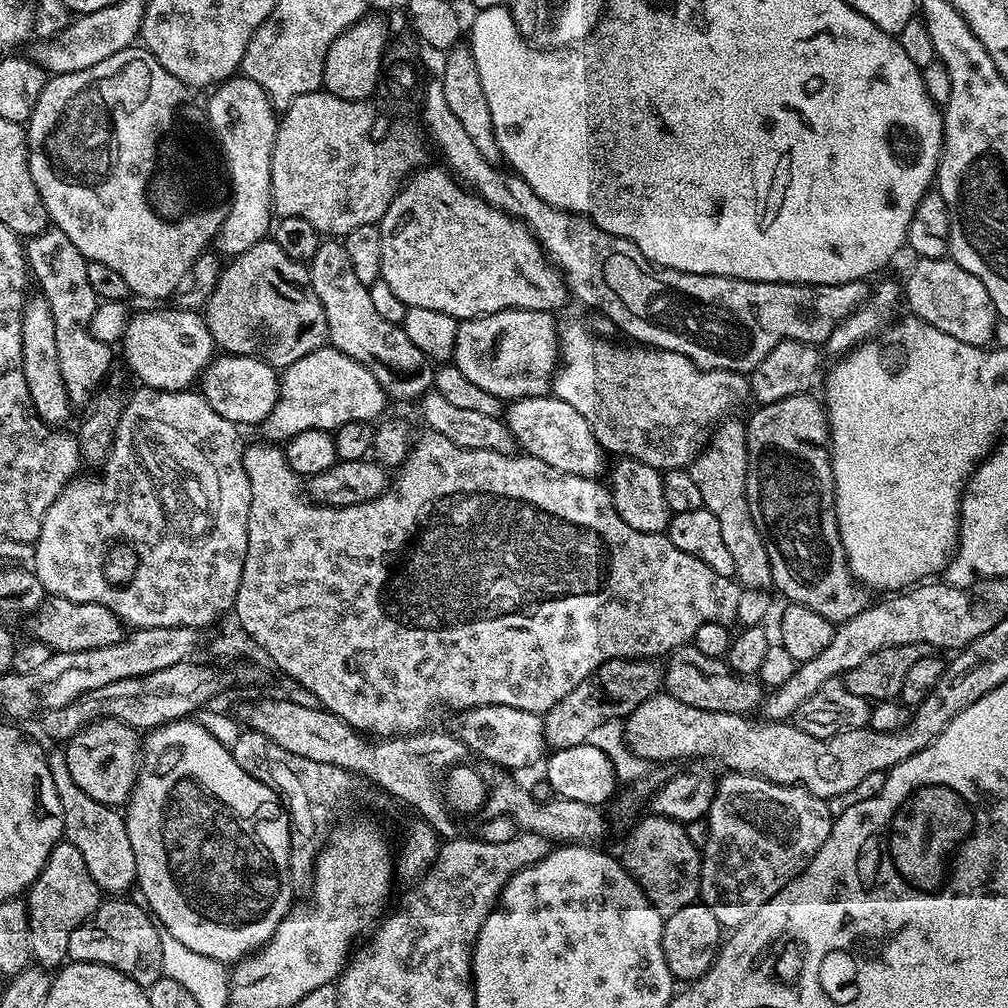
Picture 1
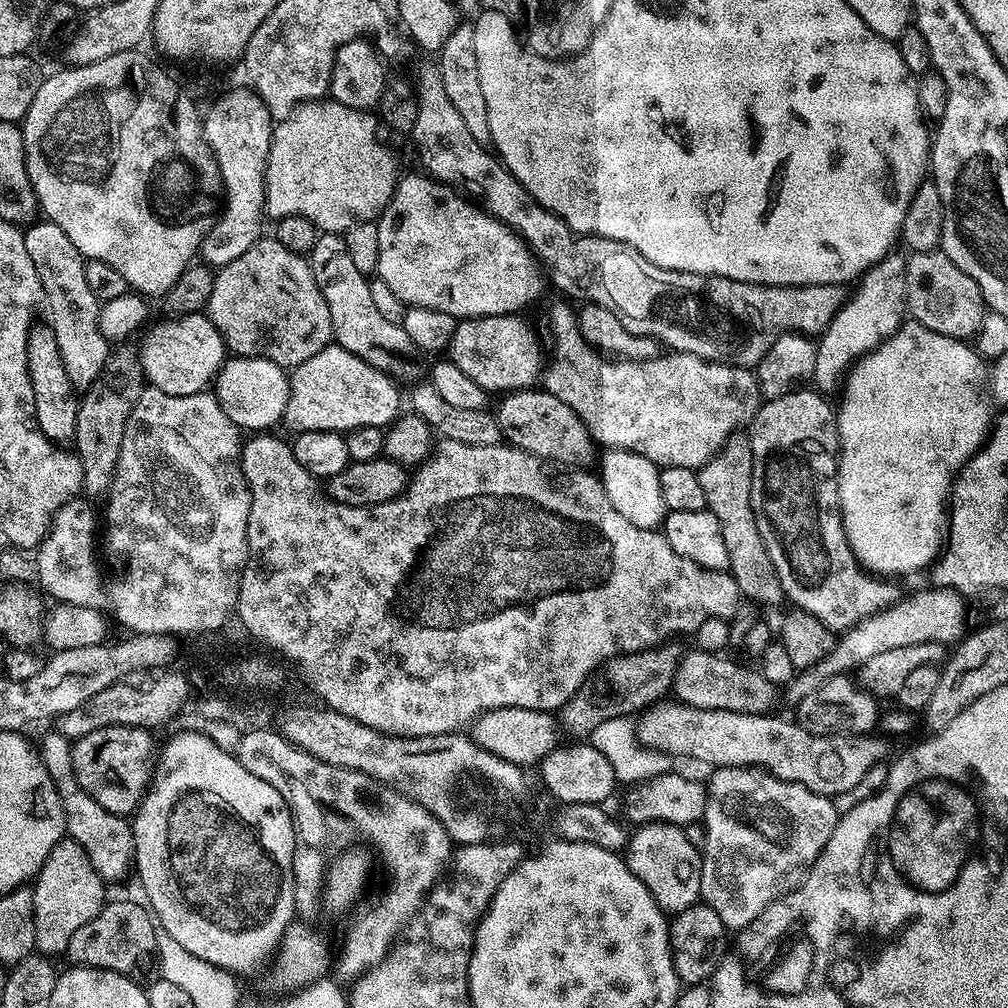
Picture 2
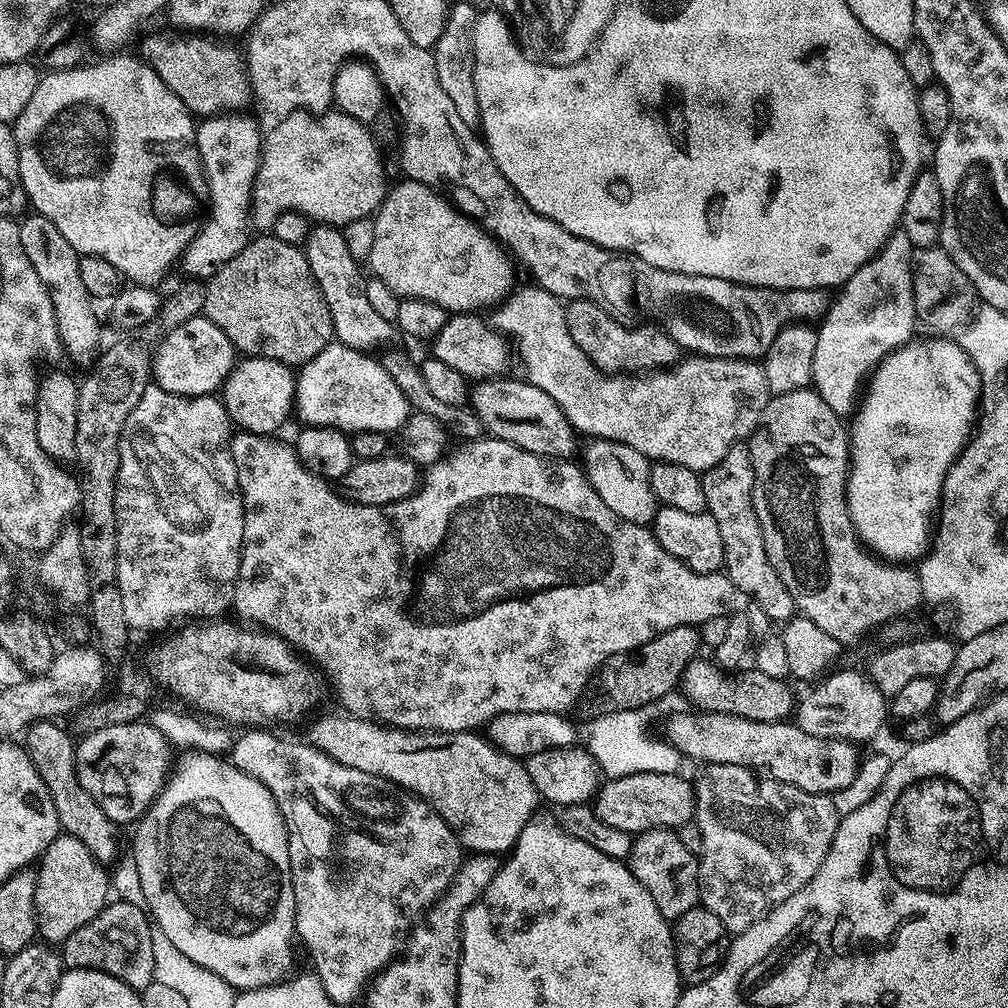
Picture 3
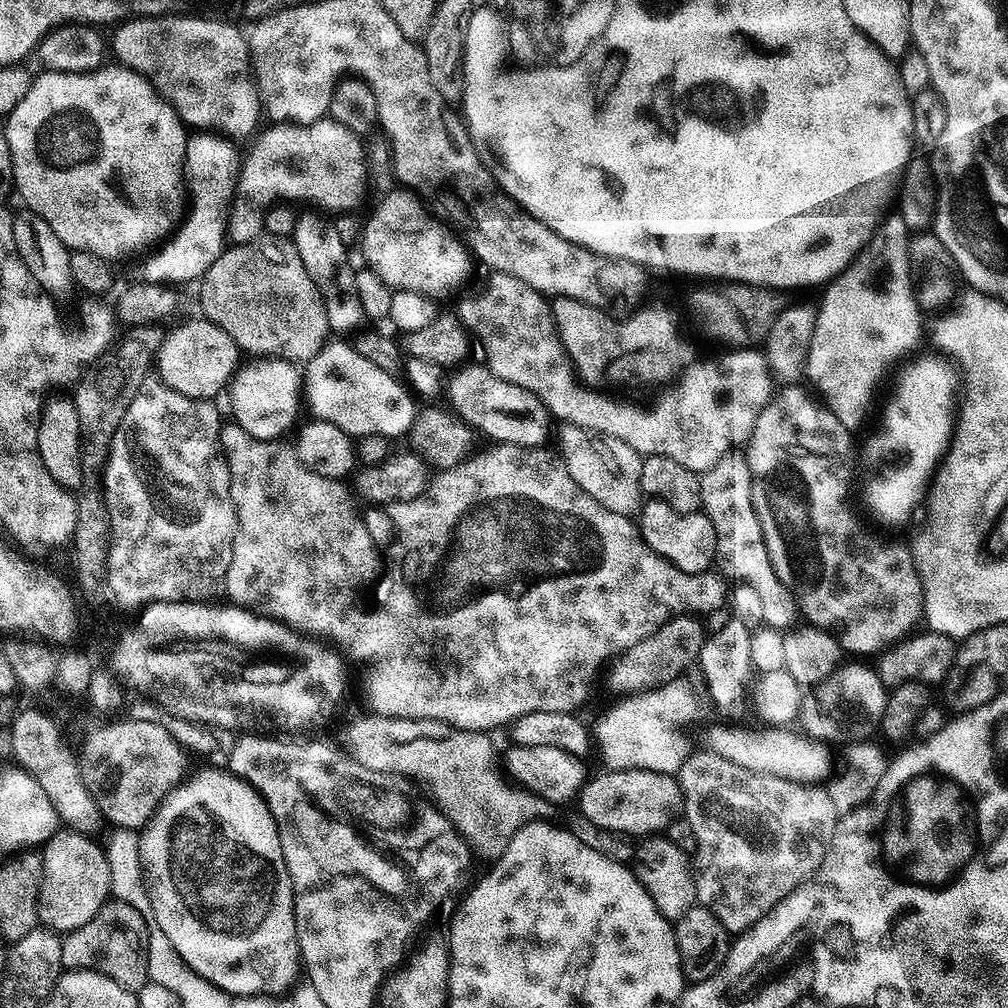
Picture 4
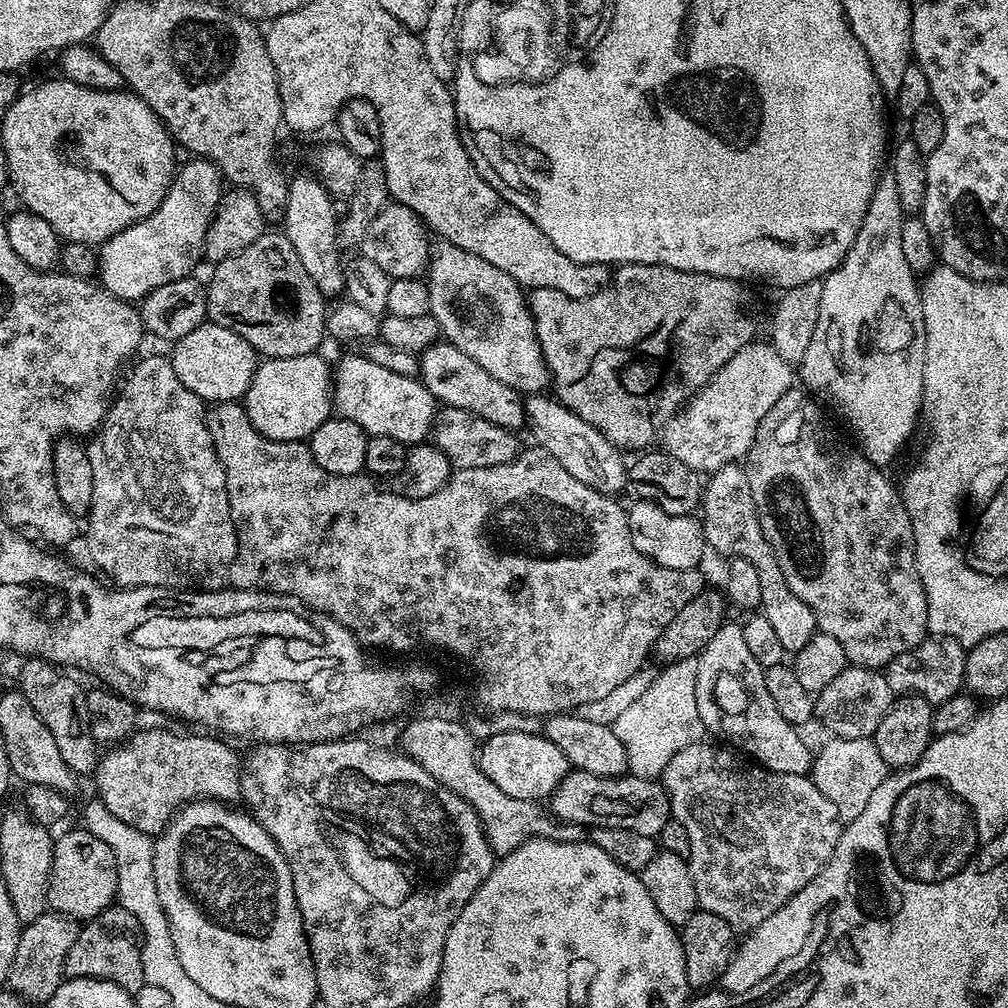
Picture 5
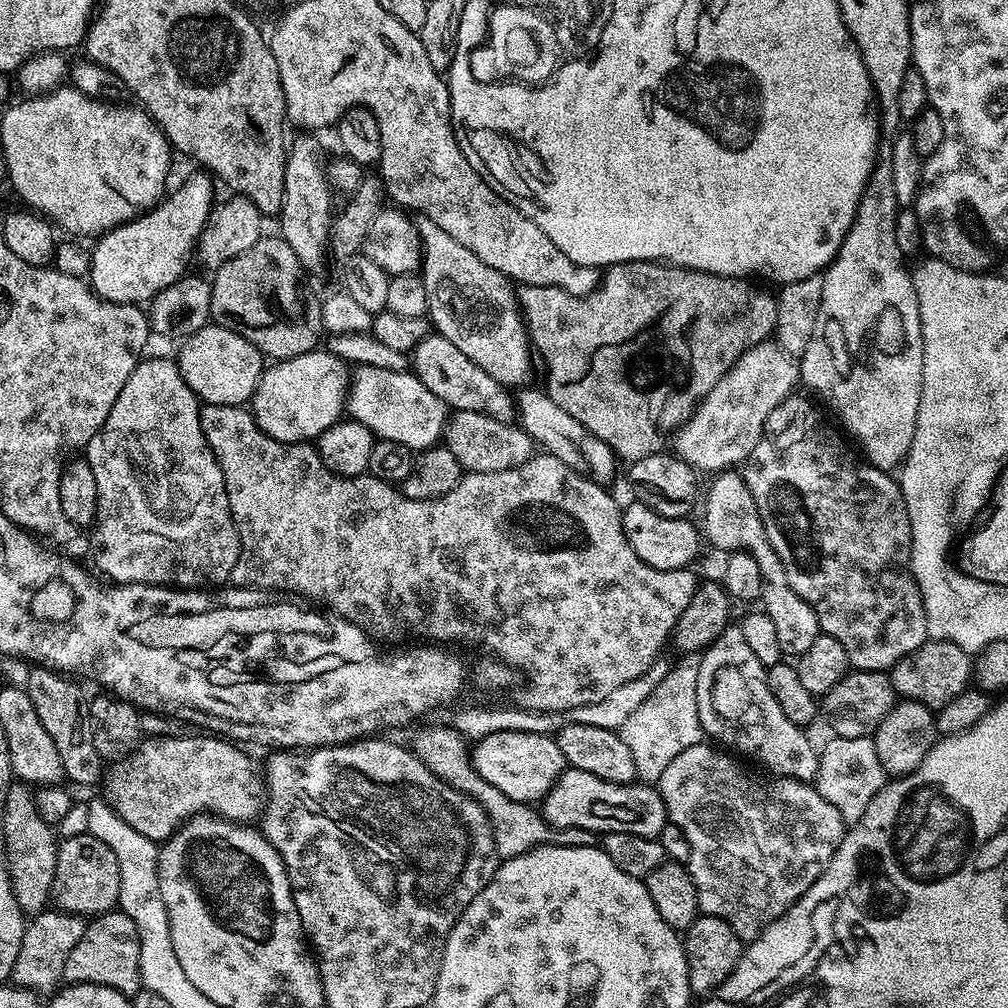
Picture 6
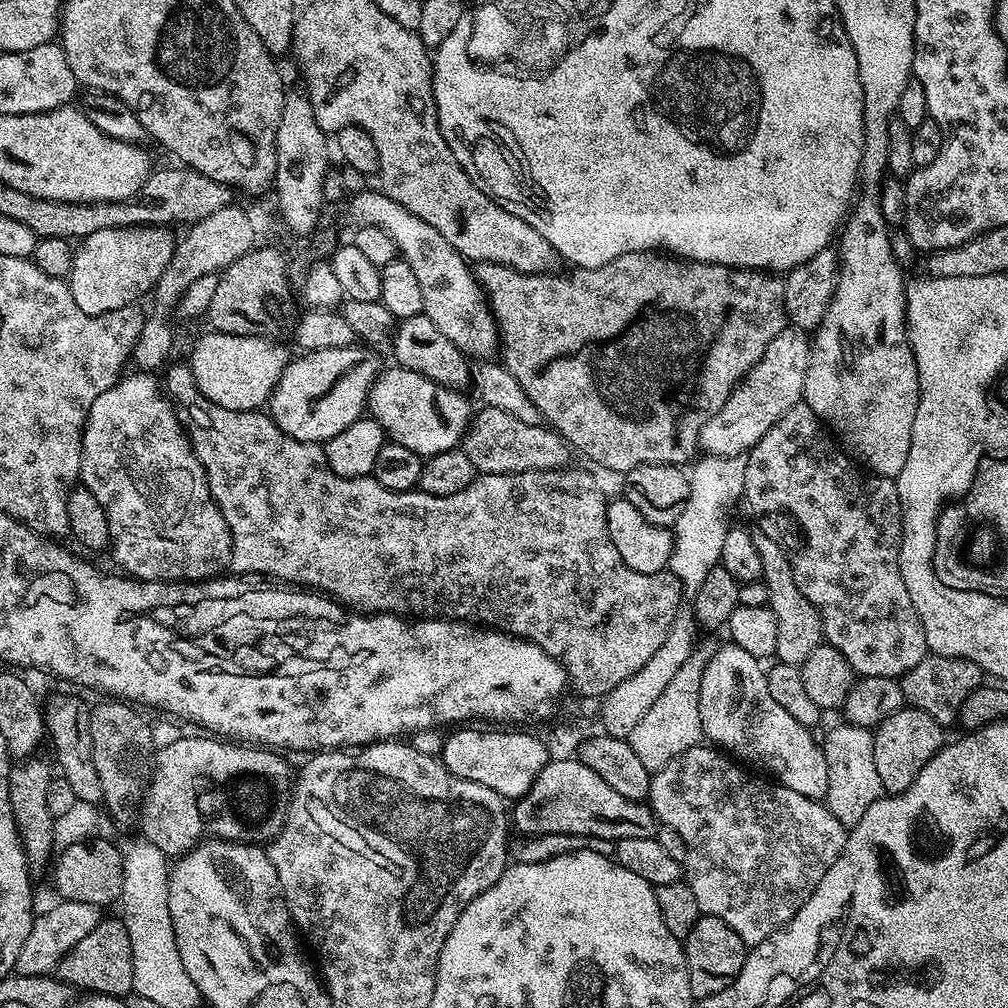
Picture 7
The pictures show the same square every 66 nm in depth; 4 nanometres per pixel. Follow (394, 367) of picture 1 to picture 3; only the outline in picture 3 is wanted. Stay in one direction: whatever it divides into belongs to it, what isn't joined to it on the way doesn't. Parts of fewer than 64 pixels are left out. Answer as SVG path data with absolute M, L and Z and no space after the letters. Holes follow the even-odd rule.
M317 223L307 234L302 245L304 257L310 262L310 270L318 282L318 290L322 290L322 298L326 298L326 306L330 306L332 331L339 343L347 348L372 350L375 344L384 346L394 333L393 321L380 317L366 302L366 294L361 290L361 265L350 254L346 247L346 238L339 227Z

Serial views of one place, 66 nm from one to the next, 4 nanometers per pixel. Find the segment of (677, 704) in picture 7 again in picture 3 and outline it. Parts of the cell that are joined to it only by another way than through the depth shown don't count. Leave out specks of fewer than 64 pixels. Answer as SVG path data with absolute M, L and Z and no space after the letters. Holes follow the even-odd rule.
M616 708L598 717L588 730L586 750L605 777L616 779L636 773L677 773L682 757L671 741L648 736L645 709Z

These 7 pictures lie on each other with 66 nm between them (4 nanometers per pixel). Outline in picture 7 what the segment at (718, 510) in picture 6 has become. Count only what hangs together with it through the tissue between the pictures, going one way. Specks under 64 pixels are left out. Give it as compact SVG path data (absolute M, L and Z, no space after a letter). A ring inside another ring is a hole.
M757 531L754 535L754 546L758 546L758 555L762 557L762 582L768 588L767 607L771 608L774 618L778 618L778 646L775 659L782 664L804 663L811 652L822 642L820 615L818 610L798 590L798 582L794 582L794 570L790 570L790 562L786 562L786 554L766 534Z

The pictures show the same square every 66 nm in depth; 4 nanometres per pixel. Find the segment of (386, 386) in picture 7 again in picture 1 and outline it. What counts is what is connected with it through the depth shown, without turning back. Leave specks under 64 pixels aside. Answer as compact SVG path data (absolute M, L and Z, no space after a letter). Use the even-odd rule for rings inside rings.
M331 346L314 350L314 354L306 354L306 358L298 358L298 362L283 369L279 381L280 396L262 425L263 439L268 442L287 442L294 434L311 428L335 430L346 422L376 422L385 415L386 393L378 378L374 378L366 366Z

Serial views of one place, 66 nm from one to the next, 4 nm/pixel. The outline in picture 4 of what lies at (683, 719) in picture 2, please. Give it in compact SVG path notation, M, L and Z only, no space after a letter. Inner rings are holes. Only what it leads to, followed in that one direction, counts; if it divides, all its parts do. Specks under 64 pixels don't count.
M716 726L708 732L707 747L714 754L722 754L722 758L730 758L734 766L746 766L746 770L774 774L778 778L786 778L799 784L816 786L829 777L833 749L825 741L811 739L799 731L789 730L784 726L765 730L766 732L762 733L752 728Z

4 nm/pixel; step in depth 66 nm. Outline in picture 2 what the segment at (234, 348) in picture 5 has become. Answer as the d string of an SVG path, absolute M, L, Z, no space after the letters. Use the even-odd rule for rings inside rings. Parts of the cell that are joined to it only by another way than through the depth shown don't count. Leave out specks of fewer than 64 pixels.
M195 314L172 318L168 323L156 328L144 340L144 348L139 351L139 358L144 367L147 383L153 388L175 396L189 396L205 391L215 381L226 359L224 340L218 329L212 325L207 315Z

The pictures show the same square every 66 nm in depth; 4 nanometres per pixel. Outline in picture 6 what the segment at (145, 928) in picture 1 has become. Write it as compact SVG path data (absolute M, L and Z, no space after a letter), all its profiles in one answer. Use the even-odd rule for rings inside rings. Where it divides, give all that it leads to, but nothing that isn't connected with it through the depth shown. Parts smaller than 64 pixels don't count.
M119 910L102 912L91 917L84 925L78 946L70 950L64 967L64 980L68 984L97 984L118 990L126 997L141 991L140 983L140 939L134 918Z

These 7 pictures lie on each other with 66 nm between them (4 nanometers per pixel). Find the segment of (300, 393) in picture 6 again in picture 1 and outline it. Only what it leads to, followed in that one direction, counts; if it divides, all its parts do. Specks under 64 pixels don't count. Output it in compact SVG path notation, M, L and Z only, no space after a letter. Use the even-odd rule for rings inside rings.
M217 355L212 363L204 369L204 374L198 381L198 388L208 399L210 406L214 406L214 410L218 410L218 414L222 414L222 418L234 422L237 426L245 426L244 424L263 425L266 417L274 410L276 400L280 396L277 369L273 368L271 364L267 364L265 360L256 359L255 356Z

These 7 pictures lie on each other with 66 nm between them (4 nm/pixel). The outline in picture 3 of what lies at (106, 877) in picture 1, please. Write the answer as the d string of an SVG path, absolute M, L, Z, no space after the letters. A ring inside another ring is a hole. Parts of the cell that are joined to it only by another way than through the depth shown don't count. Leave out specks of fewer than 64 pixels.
M46 719L27 725L22 732L22 737L24 736L22 747L32 760L32 765L38 770L42 782L46 782L46 790L50 790L54 810L58 810L61 829L67 835L85 843L86 848L94 854L99 864L111 865L110 862L116 854L118 825L110 818L106 818L106 814L102 814L98 802L94 802L94 798L90 798L90 794L86 794L86 790L82 790L76 773L74 740L71 740L56 724L59 723Z

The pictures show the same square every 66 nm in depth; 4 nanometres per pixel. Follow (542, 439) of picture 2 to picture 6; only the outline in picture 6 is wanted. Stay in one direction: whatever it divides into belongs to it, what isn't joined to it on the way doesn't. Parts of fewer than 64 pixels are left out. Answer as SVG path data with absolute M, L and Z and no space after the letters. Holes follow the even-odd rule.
M429 334L422 338L410 353L410 368L424 383L426 390L430 390L430 394L447 404L449 409L456 412L485 412L495 420L513 419L514 400L505 385L490 378L486 370L470 362L470 358L466 358L466 354L462 354L462 350L458 350L458 346L454 346L454 342L444 336Z

